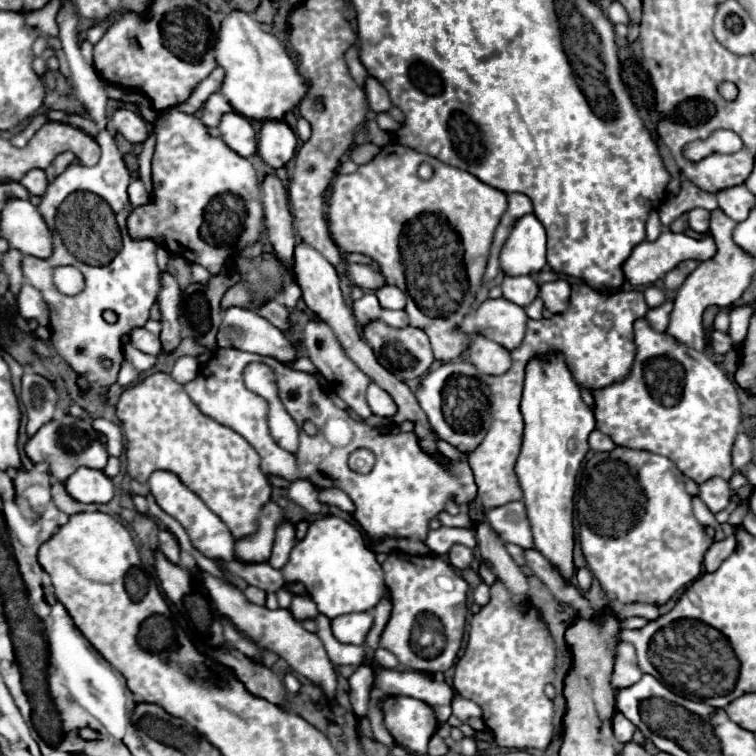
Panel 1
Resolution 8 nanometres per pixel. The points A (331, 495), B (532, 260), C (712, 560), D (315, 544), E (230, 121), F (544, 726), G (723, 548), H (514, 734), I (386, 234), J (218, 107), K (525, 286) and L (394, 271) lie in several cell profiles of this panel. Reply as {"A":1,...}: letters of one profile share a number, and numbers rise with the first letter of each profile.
{"A":1,"B":2,"C":3,"D":4,"E":5,"F":6,"G":3,"H":6,"I":7,"J":8,"K":9,"L":7}

